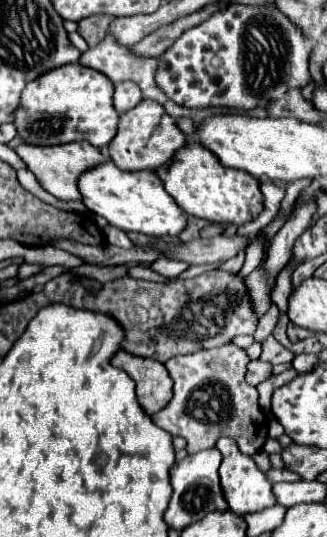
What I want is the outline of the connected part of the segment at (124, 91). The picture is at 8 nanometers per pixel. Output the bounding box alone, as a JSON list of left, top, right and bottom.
[114,81,142,113]

